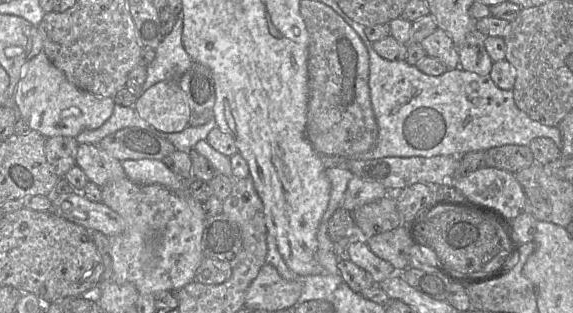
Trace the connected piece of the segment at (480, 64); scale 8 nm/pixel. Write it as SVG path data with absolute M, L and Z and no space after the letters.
M474 21L474 30L468 34L464 44L461 47L457 47L459 52L459 59L460 59L460 67L457 69L462 69L467 72L472 72L480 76L486 76L490 74L493 61L489 57L484 46L484 39L486 37L484 37L482 34L478 33L475 30L475 22L476 21Z

